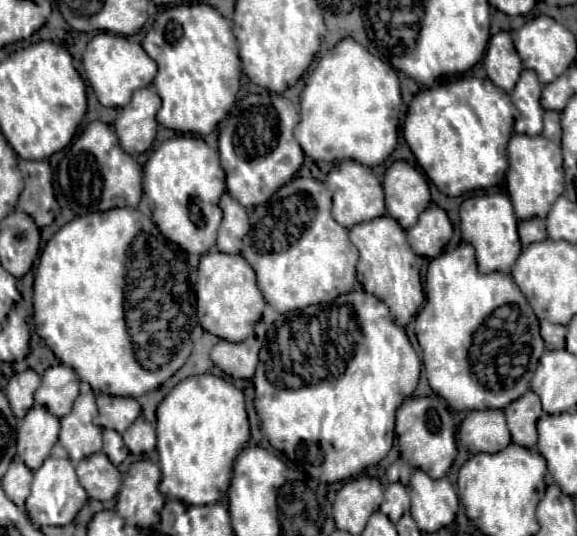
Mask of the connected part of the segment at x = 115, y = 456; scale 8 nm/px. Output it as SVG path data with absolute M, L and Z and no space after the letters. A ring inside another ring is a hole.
M106 430L104 432L104 450L102 450L110 460L112 464L120 464L126 456L128 456L128 448L124 446L122 442L122 436L118 432L112 432L112 430Z

